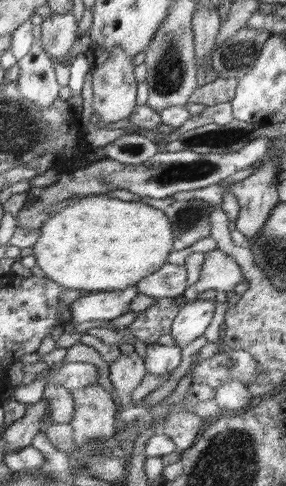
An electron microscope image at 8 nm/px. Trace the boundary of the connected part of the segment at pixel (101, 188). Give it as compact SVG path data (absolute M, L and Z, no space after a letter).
M258 137L234 153L200 154L196 151L166 151L158 152L145 163L138 165L125 165L114 161L114 159L104 158L74 172L61 172L59 181L53 185L31 187L26 192L24 207L18 209L18 213L16 213L17 229L21 228L28 232L40 230L48 219L49 213L53 212L55 205L68 200L73 195L103 195L107 192L125 189L136 197L165 199L173 197L177 192L210 187L210 185L219 184L224 178L230 177L235 172L245 170L253 164L263 161L270 147L270 138Z

